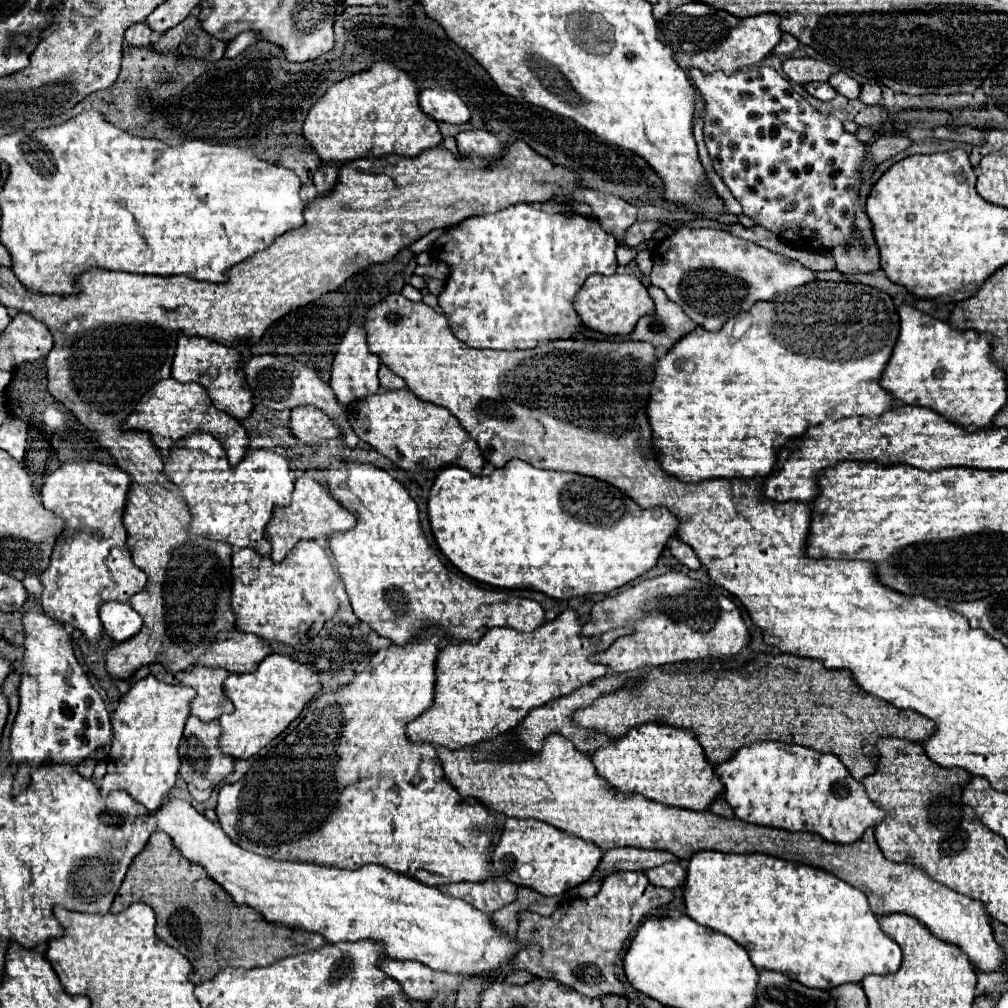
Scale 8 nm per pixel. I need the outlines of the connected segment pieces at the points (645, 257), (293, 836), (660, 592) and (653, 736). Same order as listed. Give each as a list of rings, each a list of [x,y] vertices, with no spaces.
[[[643,250],[643,252],[635,254],[635,262],[637,262],[639,270],[643,272],[643,276],[649,276],[649,274],[651,274],[651,268],[653,268],[653,260],[651,260],[651,252],[649,252],[649,250]]]
[[[425,626],[425,632],[421,636],[411,638],[407,644],[397,646],[391,644],[387,650],[377,650],[371,654],[371,660],[364,671],[358,672],[351,684],[339,688],[331,694],[321,694],[315,698],[305,718],[297,724],[295,730],[287,734],[277,746],[269,748],[269,752],[253,762],[245,778],[233,784],[225,784],[219,790],[219,802],[217,802],[217,820],[225,834],[245,850],[251,850],[261,856],[269,856],[275,860],[297,860],[297,862],[313,862],[323,866],[335,866],[335,868],[359,868],[363,864],[383,864],[395,872],[413,876],[429,886],[443,886],[451,882],[485,882],[497,878],[493,870],[489,870],[489,850],[493,846],[493,834],[495,834],[495,818],[493,814],[477,800],[461,800],[461,796],[447,784],[441,764],[437,762],[435,746],[425,742],[413,742],[405,734],[405,728],[411,720],[419,718],[435,700],[435,660],[439,646],[447,642],[447,636],[439,626]]]
[[[667,572],[643,580],[597,602],[591,610],[591,620],[583,626],[583,636],[619,626],[631,626],[635,632],[617,638],[609,650],[599,654],[599,662],[617,674],[651,670],[685,660],[729,658],[743,652],[751,642],[739,608],[721,592],[721,588],[693,580],[681,572]]]
[[[649,722],[635,726],[623,738],[595,750],[591,762],[597,774],[617,792],[641,794],[667,806],[703,812],[709,810],[713,800],[723,792],[721,780],[707,762],[693,732],[677,730],[665,724]]]

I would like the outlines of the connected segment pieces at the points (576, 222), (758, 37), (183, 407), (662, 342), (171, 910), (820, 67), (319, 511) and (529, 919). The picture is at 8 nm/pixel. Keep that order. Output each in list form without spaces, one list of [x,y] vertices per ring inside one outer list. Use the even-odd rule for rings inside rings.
[[[513,204],[495,214],[481,214],[463,220],[431,246],[433,260],[445,262],[451,270],[439,306],[449,318],[455,336],[471,348],[495,350],[525,350],[557,338],[581,336],[583,324],[573,310],[573,296],[591,274],[613,274],[617,242],[603,232],[595,218],[579,216],[575,212],[547,214],[531,204]]]
[[[691,2],[691,4],[683,4],[683,6],[675,8],[673,12],[669,12],[663,20],[657,22],[657,28],[659,28],[659,38],[663,40],[665,46],[669,46],[675,52],[675,60],[683,70],[699,68],[705,74],[711,74],[717,70],[721,70],[725,74],[733,74],[743,66],[751,66],[751,64],[761,62],[779,44],[781,34],[783,34],[779,28],[779,22],[781,22],[781,18],[775,14],[759,14],[759,16],[739,18],[739,16],[727,14],[725,10],[715,10],[707,4]]]
[[[173,378],[161,380],[157,382],[151,390],[147,390],[143,394],[143,398],[137,402],[135,410],[127,416],[127,420],[121,424],[123,430],[139,430],[139,432],[147,432],[153,440],[153,444],[163,450],[163,454],[169,454],[169,448],[173,448],[173,444],[183,438],[189,436],[191,432],[211,432],[215,434],[217,440],[227,444],[227,456],[229,456],[229,464],[235,466],[247,452],[249,448],[249,438],[245,428],[239,424],[237,418],[217,410],[207,394],[207,390],[197,384],[197,382],[189,382],[189,384],[181,384]]]
[[[649,286],[647,290],[655,302],[655,310],[643,316],[627,338],[651,342],[655,348],[667,352],[689,332],[695,332],[697,324],[689,316],[685,316],[681,306],[669,300],[663,290],[659,290],[657,286]]]
[[[161,830],[151,834],[143,852],[131,862],[111,912],[123,912],[133,902],[145,902],[153,908],[157,916],[157,936],[191,962],[195,970],[191,976],[193,984],[215,978],[217,972],[227,966],[267,966],[287,956],[319,950],[327,944],[321,934],[267,922],[257,910],[235,904],[205,868],[185,860],[173,840]]]
[[[787,58],[787,60],[783,60],[783,72],[787,74],[787,78],[797,82],[797,84],[803,84],[803,86],[809,82],[815,82],[815,80],[823,82],[839,70],[836,65],[823,60],[813,60],[813,58]]]
[[[301,476],[295,480],[295,490],[293,490],[293,502],[287,508],[277,508],[273,512],[273,518],[265,530],[267,540],[273,546],[271,552],[271,560],[275,564],[283,562],[289,552],[293,550],[293,546],[299,540],[305,538],[321,538],[321,536],[331,536],[335,532],[347,532],[355,526],[355,516],[351,516],[351,512],[347,512],[341,504],[337,504],[331,494],[327,492],[325,486],[321,486],[319,482],[315,482],[309,476]]]
[[[615,872],[603,880],[599,894],[565,900],[551,916],[521,912],[517,936],[519,940],[535,940],[537,952],[519,952],[515,970],[527,970],[539,978],[555,980],[583,996],[625,996],[625,984],[615,972],[615,962],[625,954],[621,948],[625,948],[629,936],[651,910],[669,904],[673,898],[673,890],[653,886],[645,872]]]

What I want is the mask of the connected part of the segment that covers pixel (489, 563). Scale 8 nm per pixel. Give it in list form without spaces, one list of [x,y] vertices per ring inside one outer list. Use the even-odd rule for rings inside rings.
[[[517,458],[507,462],[507,466],[503,466],[503,468],[495,468],[489,476],[473,476],[455,464],[443,468],[437,474],[437,478],[431,486],[431,492],[429,492],[429,522],[431,522],[433,536],[435,536],[441,552],[453,562],[453,566],[457,566],[469,578],[483,582],[483,584],[489,584],[489,586],[495,586],[495,588],[537,590],[537,592],[543,592],[551,598],[559,598],[559,600],[567,600],[573,596],[585,596],[585,594],[609,594],[609,592],[633,582],[635,578],[649,572],[657,564],[669,538],[673,538],[677,528],[679,528],[677,516],[673,516],[665,506],[655,506],[655,508],[645,510],[645,508],[637,506],[627,494],[623,494],[621,490],[617,490],[615,486],[611,486],[607,482],[601,482],[597,478],[589,478],[583,474],[537,470],[531,464],[527,464],[525,460],[517,460]]]

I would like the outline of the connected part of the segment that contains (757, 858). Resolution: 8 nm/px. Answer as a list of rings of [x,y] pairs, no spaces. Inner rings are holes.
[[[701,850],[697,852],[687,866],[687,882],[685,882],[685,910],[687,916],[693,918],[697,924],[711,928],[715,932],[721,932],[729,938],[733,938],[735,942],[739,942],[747,952],[751,962],[755,964],[755,968],[759,970],[775,970],[775,972],[783,972],[783,974],[793,974],[797,982],[809,986],[809,988],[821,988],[821,990],[831,990],[837,988],[841,984],[859,984],[865,976],[869,974],[893,974],[901,968],[901,948],[883,934],[877,916],[871,912],[867,898],[861,890],[853,888],[851,884],[845,884],[843,880],[839,880],[837,876],[807,866],[807,864],[799,864],[799,862],[787,862],[783,858],[775,858],[775,856],[767,856],[767,854],[721,854],[721,852],[713,852],[713,850]]]

